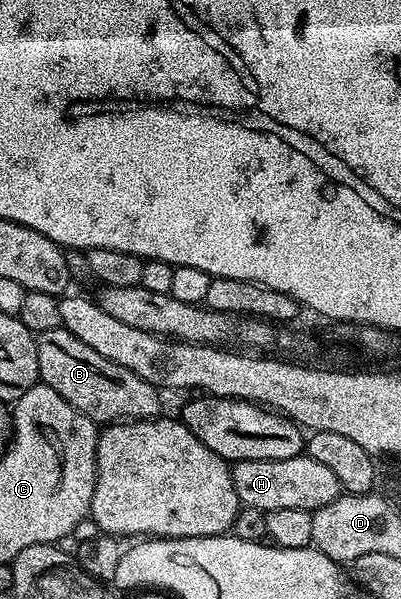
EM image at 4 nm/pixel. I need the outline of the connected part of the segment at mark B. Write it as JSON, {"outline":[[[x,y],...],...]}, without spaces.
{"outline":[[[61,327],[54,331],[42,331],[35,334],[35,338],[40,381],[54,387],[54,391],[58,391],[66,403],[82,411],[82,415],[97,423],[151,421],[161,416],[161,390],[146,383],[146,379],[134,375],[134,371],[126,371],[126,367],[110,363],[110,359],[98,355],[98,351],[86,347],[82,339],[70,335],[68,329]]]}

